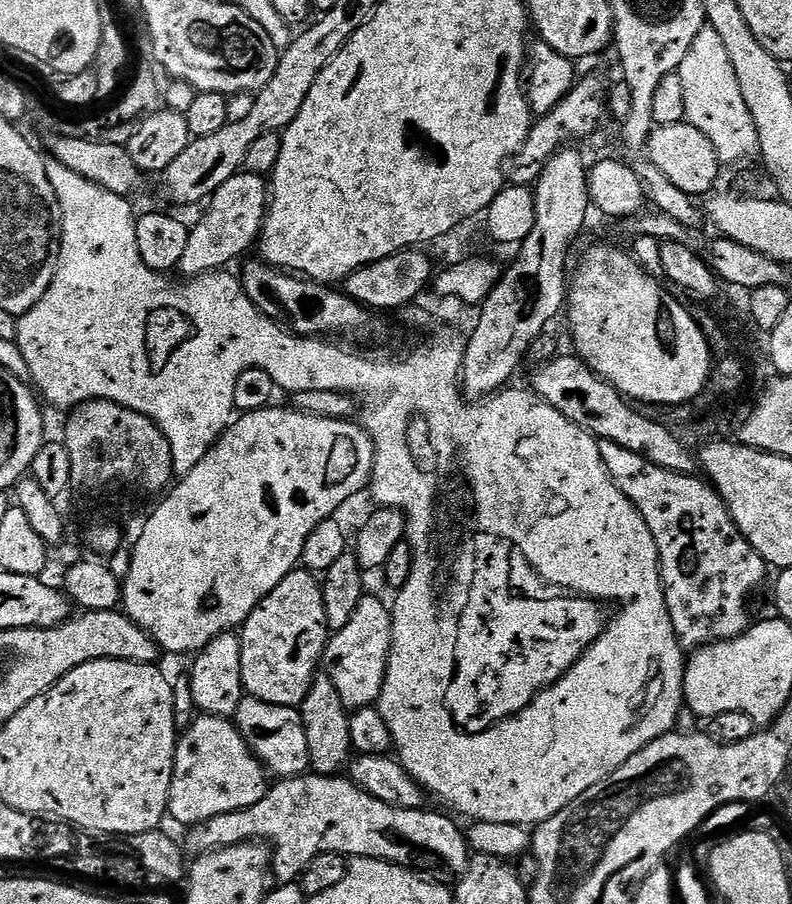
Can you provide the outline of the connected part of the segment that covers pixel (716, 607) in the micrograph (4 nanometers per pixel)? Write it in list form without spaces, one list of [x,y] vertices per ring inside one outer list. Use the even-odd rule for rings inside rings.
[[[601,440],[599,445],[602,462],[610,478],[618,490],[630,498],[638,514],[642,514],[646,526],[650,526],[650,534],[654,534],[654,542],[660,551],[660,580],[664,584],[670,622],[674,622],[680,647],[695,650],[704,644],[729,640],[742,634],[750,627],[748,599],[751,598],[752,591],[763,582],[766,565],[754,546],[750,546],[748,539],[738,530],[716,489],[703,479],[695,480],[695,475],[683,476],[662,470],[662,466],[654,466],[654,462],[646,462],[646,458],[638,458],[638,454],[630,454],[630,450],[609,440]]]

